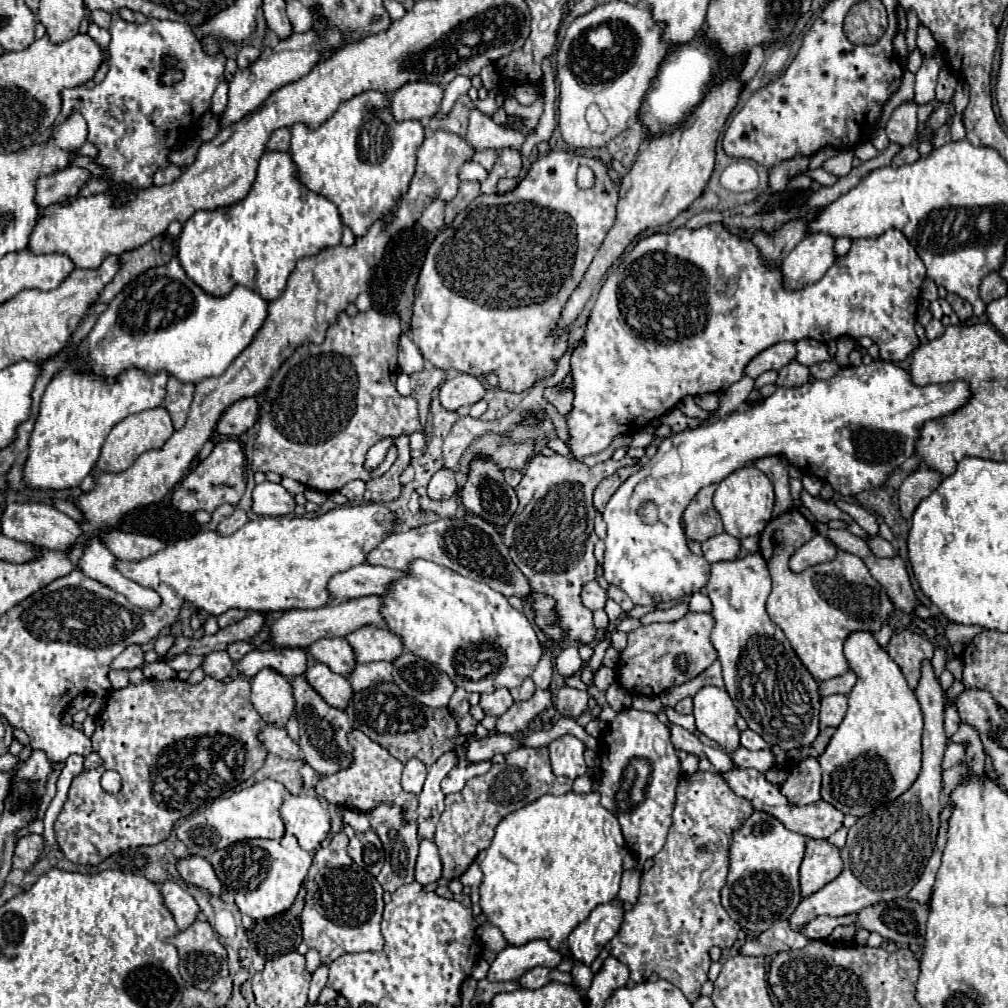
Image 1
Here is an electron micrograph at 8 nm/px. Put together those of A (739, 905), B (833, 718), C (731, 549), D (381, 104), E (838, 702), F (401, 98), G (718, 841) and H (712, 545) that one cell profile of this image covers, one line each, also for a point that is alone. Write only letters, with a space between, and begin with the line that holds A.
A
B E
C H
D
F
G

